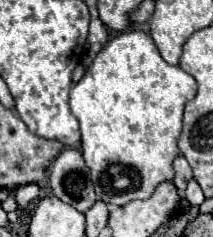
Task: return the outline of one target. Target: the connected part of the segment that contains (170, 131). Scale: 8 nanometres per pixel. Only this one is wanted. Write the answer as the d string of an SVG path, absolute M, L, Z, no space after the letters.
M121 32L115 38L111 38L107 46L103 46L93 64L87 68L85 76L71 88L69 100L71 112L79 120L83 134L83 158L91 170L91 180L101 200L115 206L123 206L131 200L149 198L161 182L173 180L175 171L171 164L179 154L177 140L181 134L183 108L195 94L195 78L179 66L167 64L147 32Z

